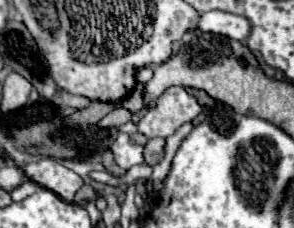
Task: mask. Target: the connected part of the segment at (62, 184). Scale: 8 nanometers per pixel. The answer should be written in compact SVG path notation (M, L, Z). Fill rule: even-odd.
M42 158L24 166L24 172L36 184L52 190L62 200L72 202L74 194L82 186L82 178L52 158Z

